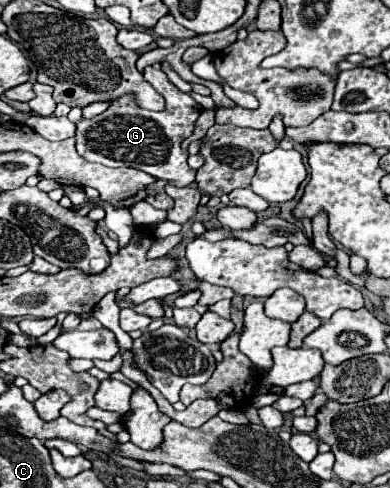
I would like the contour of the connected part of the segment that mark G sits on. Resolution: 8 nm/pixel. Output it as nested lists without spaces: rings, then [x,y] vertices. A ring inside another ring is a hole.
[[[145,67],[143,77],[165,97],[165,109],[161,113],[141,109],[135,105],[131,93],[123,95],[119,101],[111,103],[107,111],[97,117],[83,119],[75,123],[77,151],[89,161],[103,163],[107,167],[135,167],[149,173],[155,179],[169,181],[177,187],[189,187],[195,183],[195,171],[187,165],[189,151],[181,143],[193,135],[195,121],[201,115],[203,107],[187,93],[179,91],[169,77],[157,67]]]

